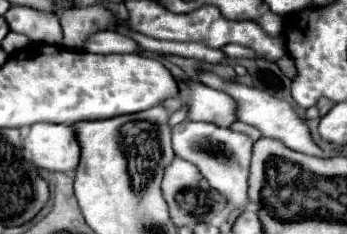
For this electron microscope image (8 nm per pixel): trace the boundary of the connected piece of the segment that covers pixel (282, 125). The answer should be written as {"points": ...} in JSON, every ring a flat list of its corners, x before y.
{"points":[[199,73,199,79,203,85,209,85,213,89,225,91,227,95,231,95,237,101,237,119,253,125,261,131,263,137,271,137,271,139,279,139,283,145,289,145,289,149,305,153,305,155,315,155,315,157,323,157,323,149,317,147,317,143,311,139,309,127,307,123,291,109,291,105,283,99,277,99,273,95,269,95,267,91,259,91,241,83,233,83,233,81,223,81,221,77,213,75,213,73]]}

